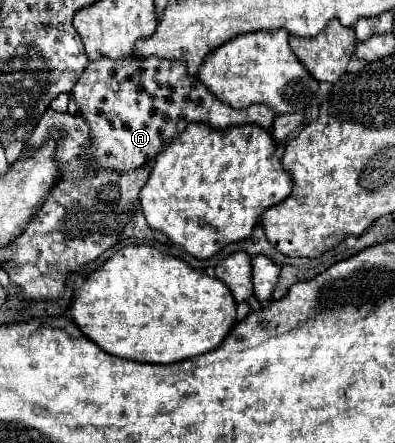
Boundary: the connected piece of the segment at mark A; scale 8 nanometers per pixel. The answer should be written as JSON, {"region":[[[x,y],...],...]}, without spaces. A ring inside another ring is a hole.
{"region":[[[101,57],[99,61],[91,61],[83,75],[79,77],[77,85],[71,91],[79,115],[89,125],[89,145],[85,147],[85,157],[91,167],[95,169],[113,169],[113,171],[131,171],[147,165],[153,157],[157,157],[165,143],[171,141],[175,135],[185,131],[189,123],[205,123],[211,129],[225,129],[231,125],[245,125],[253,123],[263,129],[269,129],[273,123],[275,113],[267,105],[249,105],[245,109],[231,109],[227,103],[221,103],[205,85],[201,85],[199,77],[189,75],[185,61],[171,61],[161,57],[123,57],[123,59],[109,59]]]}

